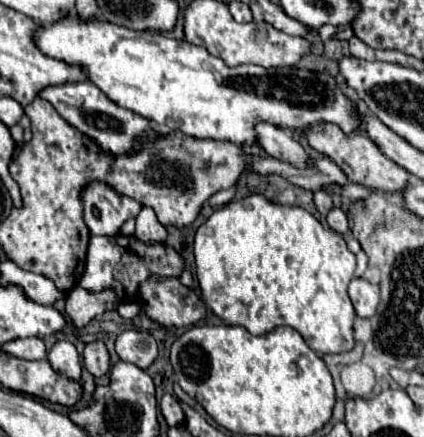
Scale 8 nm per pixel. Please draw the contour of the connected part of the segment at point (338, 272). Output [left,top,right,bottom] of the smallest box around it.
[195,193,355,355]

